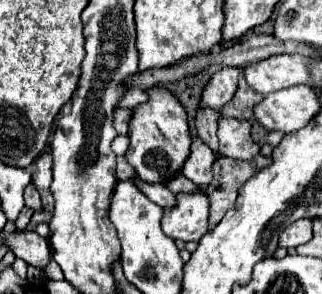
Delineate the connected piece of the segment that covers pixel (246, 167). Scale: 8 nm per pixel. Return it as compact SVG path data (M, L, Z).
M220 155L214 161L214 165L212 165L214 179L208 185L208 189L206 189L208 201L210 201L210 219L208 219L208 229L210 231L220 223L224 213L230 207L234 207L238 189L250 177L254 177L258 171L268 167L268 163L272 163L272 159L270 157L262 157L262 155L256 155L248 163L238 161L238 159L228 159L224 155Z

